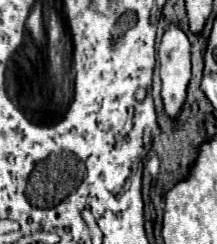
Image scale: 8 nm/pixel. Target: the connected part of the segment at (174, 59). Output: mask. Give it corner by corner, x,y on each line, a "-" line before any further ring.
170,24
164,32
158,58
164,110
172,120
178,120
190,82
190,42
178,26

